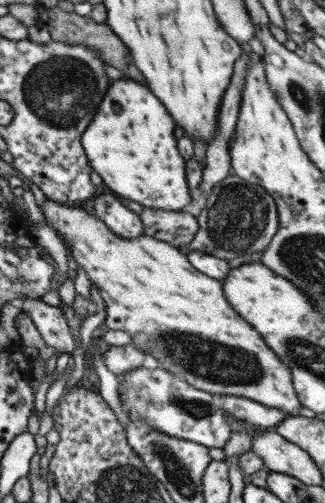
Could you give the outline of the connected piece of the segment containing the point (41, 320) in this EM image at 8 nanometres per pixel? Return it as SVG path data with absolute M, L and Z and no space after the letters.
M24 297L22 301L21 311L27 312L45 345L70 354L75 348L75 343L71 339L67 319L63 316L61 308L30 297Z

